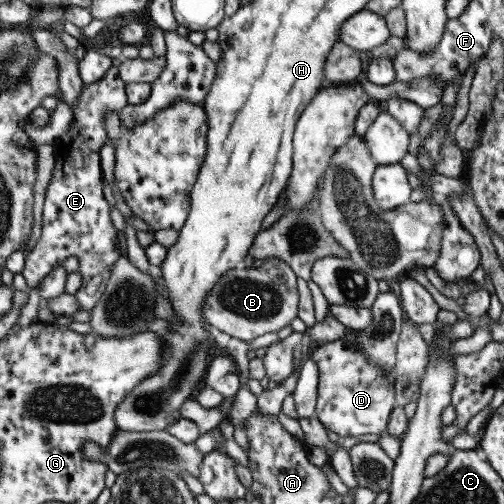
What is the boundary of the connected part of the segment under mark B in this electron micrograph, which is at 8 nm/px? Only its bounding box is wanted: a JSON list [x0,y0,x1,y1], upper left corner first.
[202,257,298,343]

